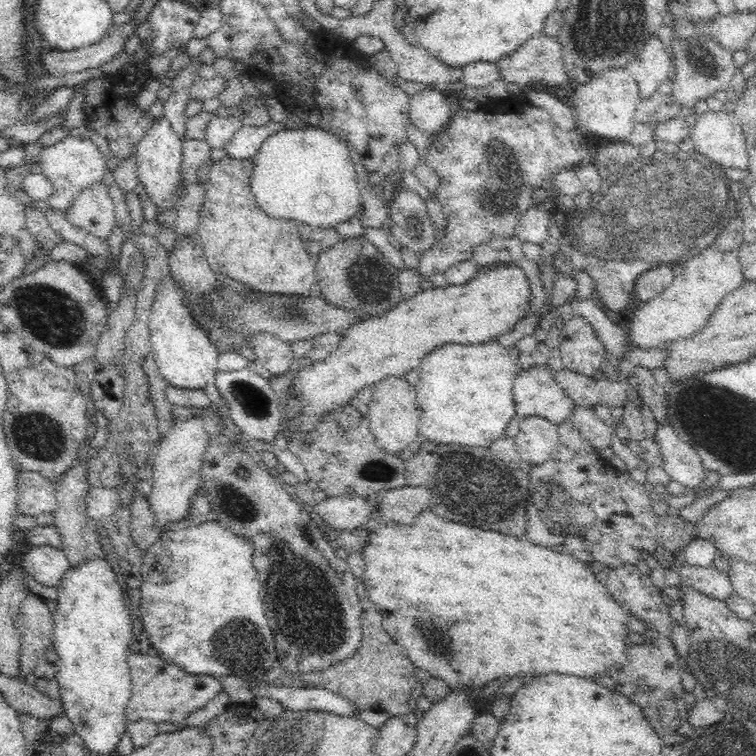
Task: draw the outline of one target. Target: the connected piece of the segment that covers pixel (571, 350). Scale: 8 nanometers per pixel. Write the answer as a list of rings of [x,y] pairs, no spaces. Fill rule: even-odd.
[[[575,315],[568,320],[560,333],[559,349],[564,367],[591,377],[603,368],[608,352],[583,316]]]

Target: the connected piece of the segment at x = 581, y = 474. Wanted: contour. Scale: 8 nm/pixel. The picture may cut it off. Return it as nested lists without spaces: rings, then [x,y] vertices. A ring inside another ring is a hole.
[[[566,420],[557,424],[559,440],[557,448],[548,460],[532,465],[529,472],[529,498],[527,505],[526,536],[528,541],[539,546],[573,556],[578,562],[590,564],[600,562],[604,566],[616,568],[622,564],[636,565],[643,560],[642,550],[656,555],[658,546],[666,552],[683,551],[690,542],[697,539],[700,525],[692,524],[675,516],[656,515],[650,506],[650,493],[626,471],[619,471],[609,461],[598,456],[597,449],[582,437],[581,432]]]

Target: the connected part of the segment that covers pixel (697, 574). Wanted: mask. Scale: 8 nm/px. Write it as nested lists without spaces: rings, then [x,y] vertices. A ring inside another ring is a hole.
[[[682,565],[678,569],[681,586],[696,588],[708,596],[724,601],[734,592],[729,575],[722,573],[715,566]]]

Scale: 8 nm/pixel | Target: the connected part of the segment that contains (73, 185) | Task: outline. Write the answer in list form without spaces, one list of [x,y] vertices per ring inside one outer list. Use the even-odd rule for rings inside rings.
[[[69,135],[52,146],[42,148],[40,172],[52,183],[52,194],[46,199],[48,206],[58,212],[66,212],[73,200],[88,185],[102,181],[106,164],[98,146],[90,138]]]

